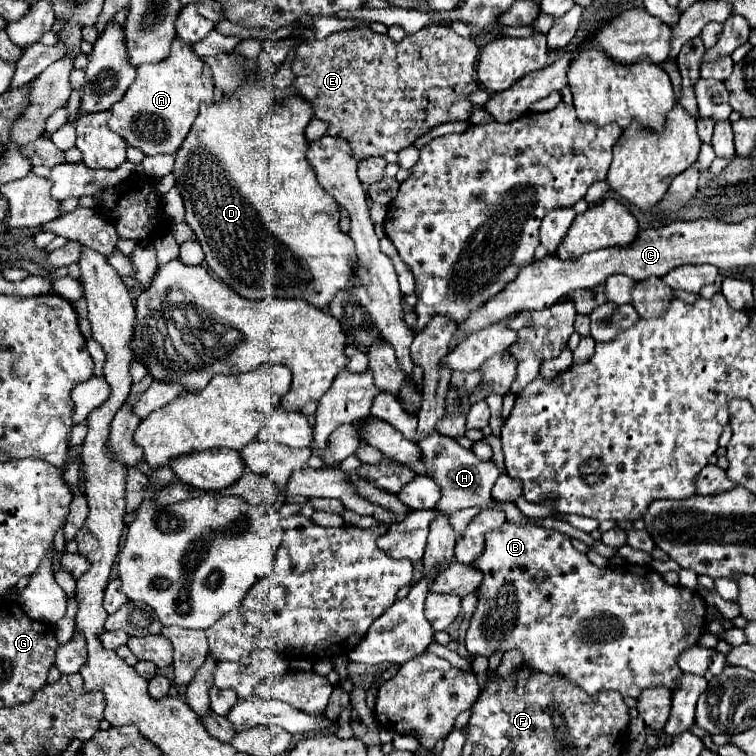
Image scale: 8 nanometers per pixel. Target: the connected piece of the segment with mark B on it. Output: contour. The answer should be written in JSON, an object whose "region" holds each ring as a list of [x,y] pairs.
{"region":[[[503,523],[499,529],[487,531],[485,533],[485,551],[483,555],[479,555],[473,563],[475,569],[479,569],[483,573],[483,581],[477,597],[477,607],[473,611],[473,617],[469,621],[469,629],[467,629],[467,637],[465,637],[465,647],[473,657],[491,657],[493,653],[501,651],[511,651],[511,649],[521,649],[523,651],[523,663],[531,669],[531,671],[543,671],[549,675],[565,675],[571,683],[579,685],[581,689],[585,689],[589,695],[601,691],[601,689],[613,689],[619,691],[623,697],[639,697],[639,693],[645,687],[657,687],[663,685],[667,689],[675,687],[675,679],[681,675],[681,669],[677,667],[677,657],[681,651],[685,651],[687,647],[693,647],[699,643],[699,637],[705,629],[705,601],[701,599],[699,593],[689,591],[685,587],[679,585],[667,585],[663,581],[663,577],[651,569],[649,565],[631,565],[631,563],[623,563],[623,565],[607,565],[607,567],[595,567],[585,553],[579,553],[573,545],[571,539],[565,537],[559,531],[553,529],[545,529],[539,527],[535,523],[523,523],[513,527],[513,523]]]}

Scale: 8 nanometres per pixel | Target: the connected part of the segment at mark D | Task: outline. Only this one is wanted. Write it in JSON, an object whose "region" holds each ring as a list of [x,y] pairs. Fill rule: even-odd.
{"region":[[[287,59],[279,67],[275,77],[261,79],[261,81],[255,81],[255,83],[245,81],[245,83],[241,83],[241,87],[237,87],[233,93],[223,95],[219,101],[215,101],[211,105],[201,103],[201,111],[199,111],[189,135],[181,143],[179,151],[175,153],[173,175],[175,175],[175,187],[181,191],[181,197],[183,197],[183,203],[185,203],[185,211],[187,211],[185,213],[185,223],[193,229],[197,241],[201,243],[207,267],[223,283],[227,283],[235,293],[239,293],[241,297],[247,297],[247,299],[265,299],[265,297],[303,299],[303,301],[323,309],[325,305],[329,305],[329,301],[333,299],[333,295],[337,291],[345,289],[347,283],[353,283],[353,241],[351,241],[351,237],[347,237],[347,233],[343,233],[339,229],[339,205],[335,203],[333,195],[325,193],[325,189],[319,185],[317,175],[315,175],[311,163],[307,161],[309,141],[305,139],[305,127],[315,113],[313,113],[313,107],[301,95],[297,95],[293,91],[285,91],[285,89],[291,87],[293,81],[295,81],[295,73],[291,71],[291,59]],[[219,173],[225,177],[227,187],[231,187],[231,189],[219,189]]]}

